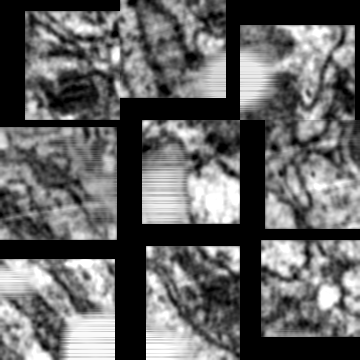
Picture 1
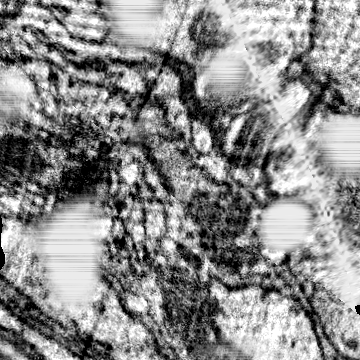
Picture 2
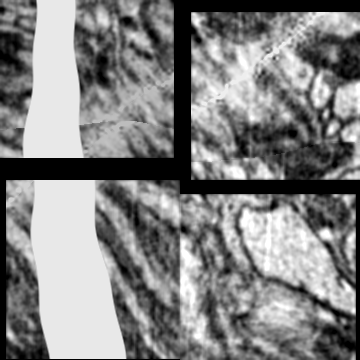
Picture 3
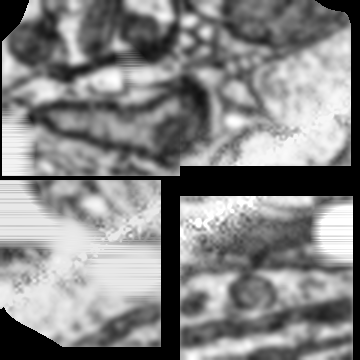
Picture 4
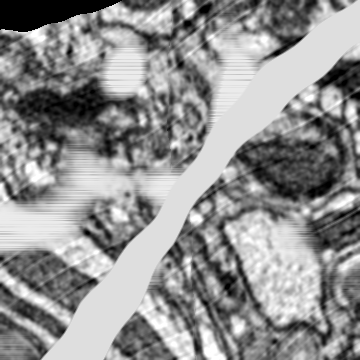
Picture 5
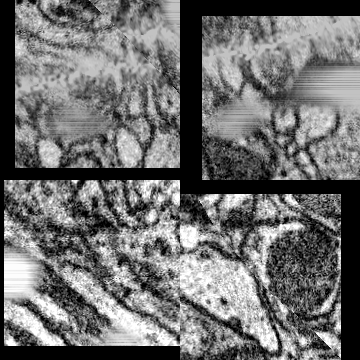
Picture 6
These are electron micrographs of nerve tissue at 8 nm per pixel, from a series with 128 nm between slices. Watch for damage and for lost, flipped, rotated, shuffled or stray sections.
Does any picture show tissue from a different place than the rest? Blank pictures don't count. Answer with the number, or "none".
none

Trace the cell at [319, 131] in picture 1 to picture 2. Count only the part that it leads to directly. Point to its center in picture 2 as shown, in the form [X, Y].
[284, 181]

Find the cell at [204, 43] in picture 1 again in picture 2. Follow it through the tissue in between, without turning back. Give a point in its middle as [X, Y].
[204, 140]

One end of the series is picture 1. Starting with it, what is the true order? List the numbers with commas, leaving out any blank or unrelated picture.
1, 2, 4, 6, 3, 5

